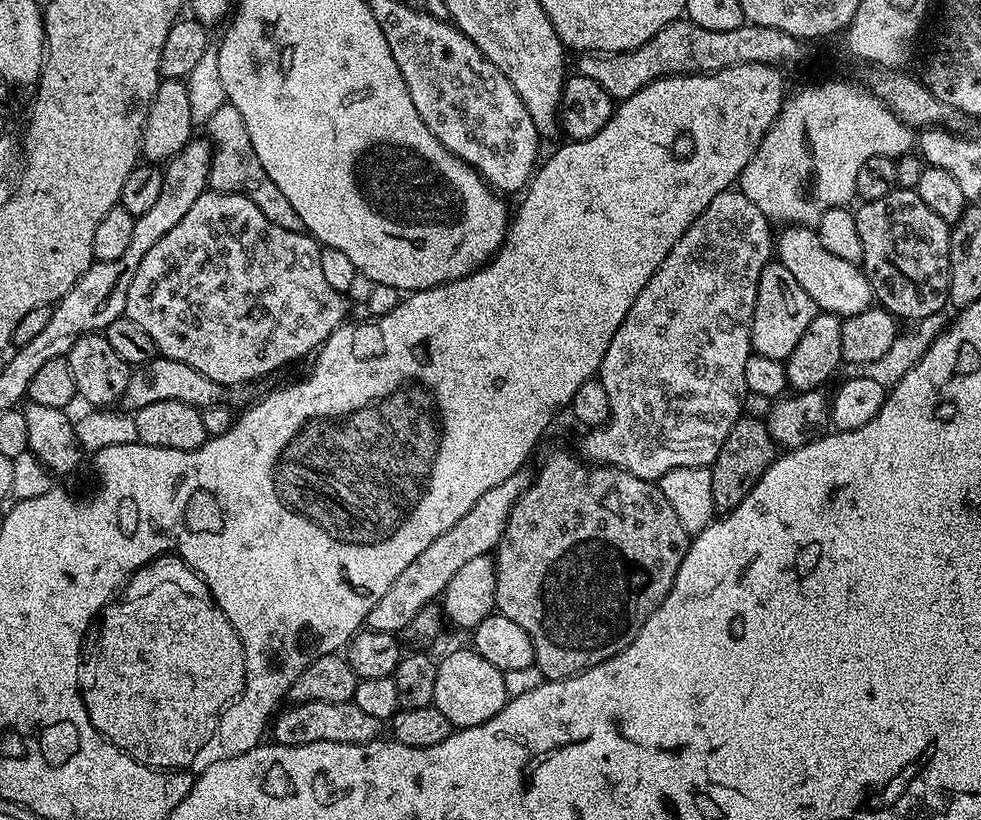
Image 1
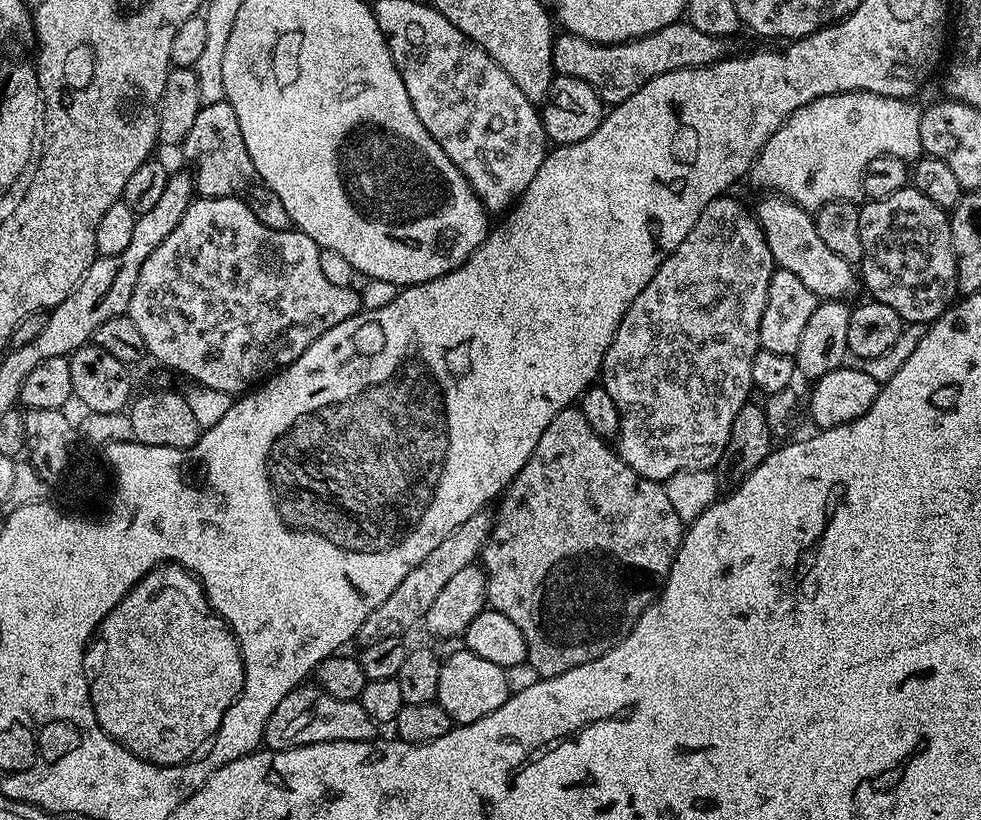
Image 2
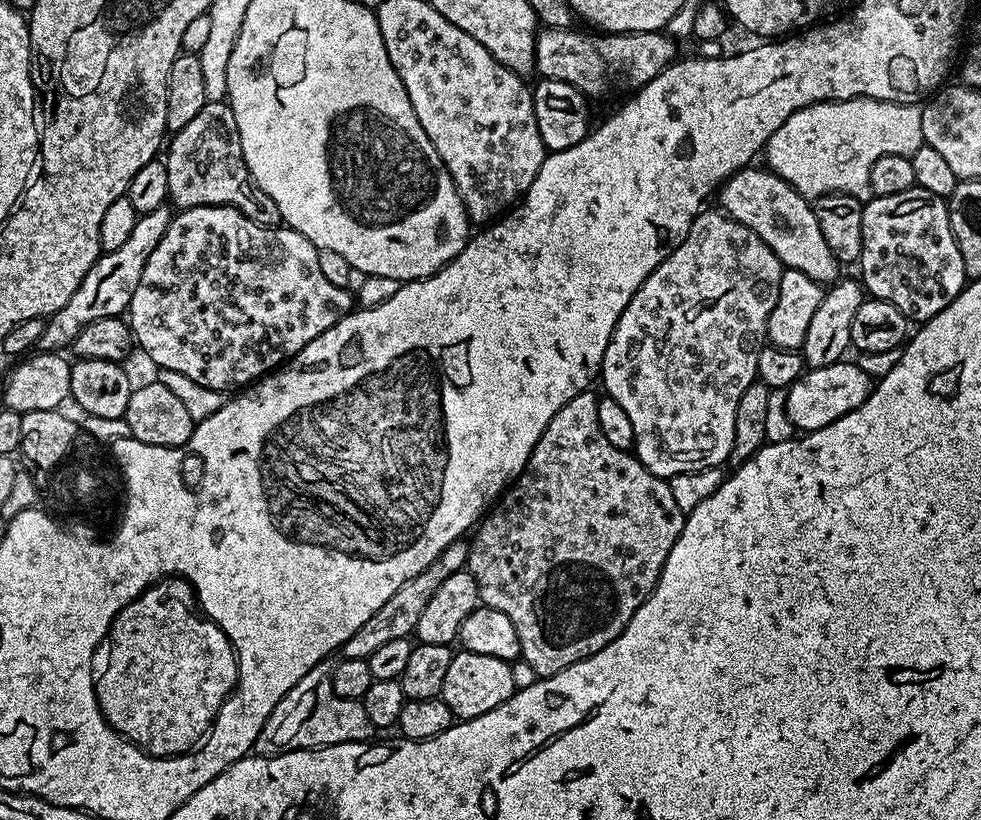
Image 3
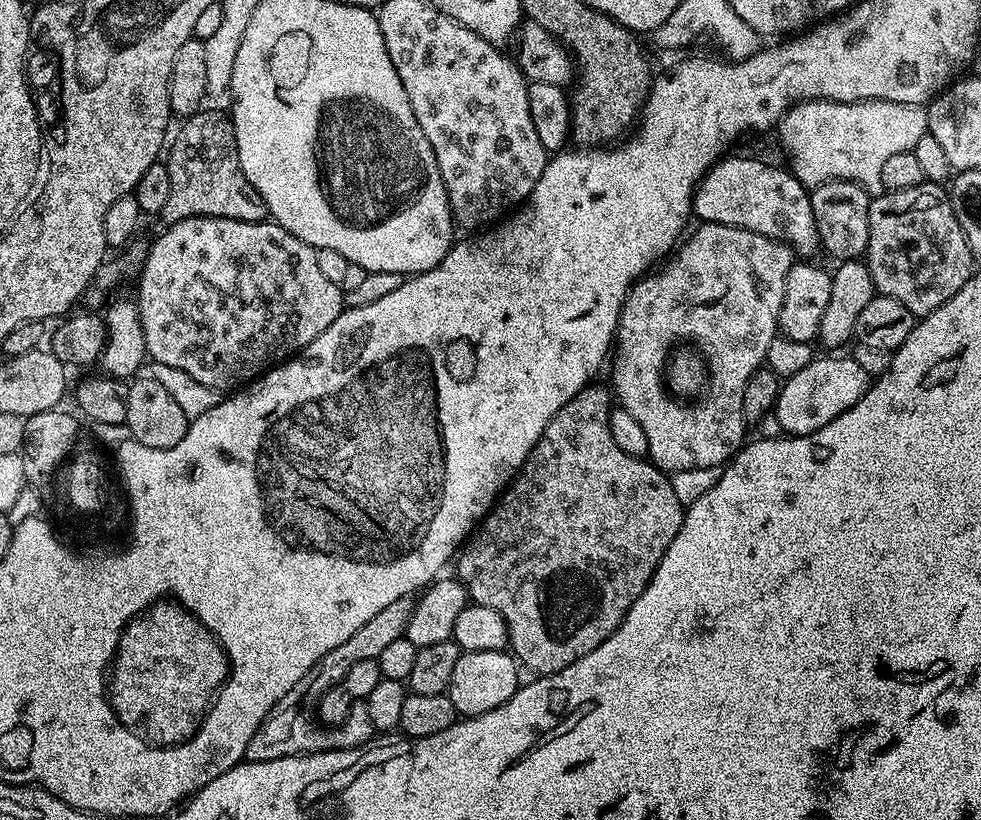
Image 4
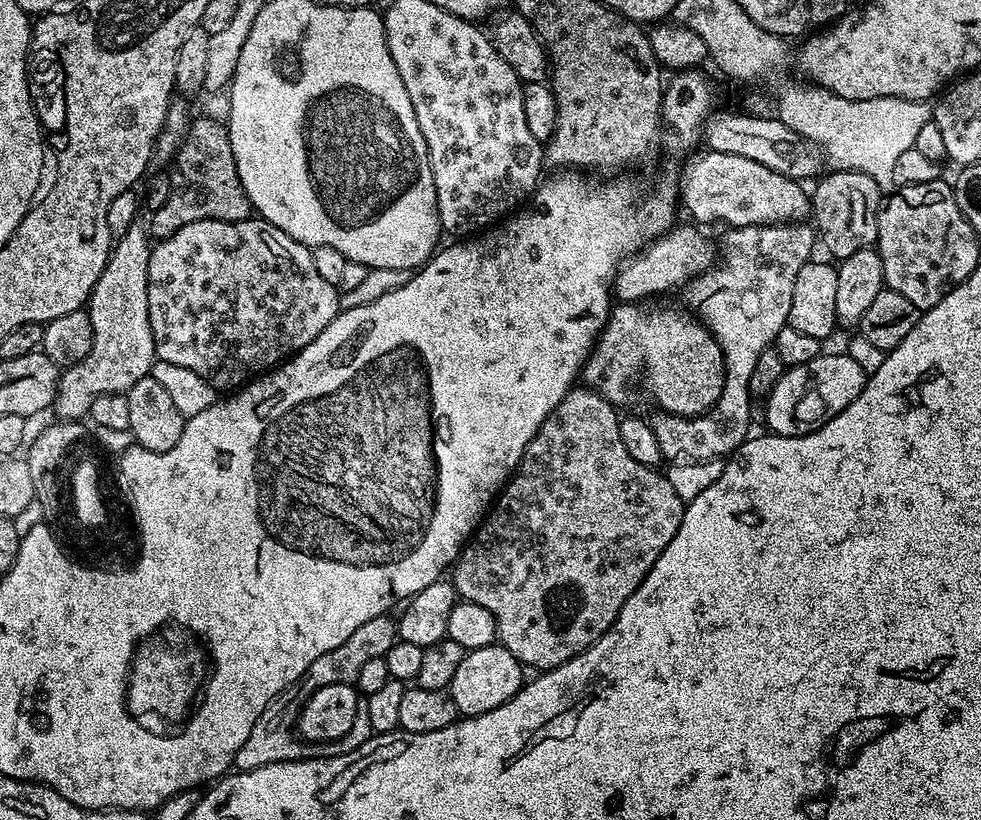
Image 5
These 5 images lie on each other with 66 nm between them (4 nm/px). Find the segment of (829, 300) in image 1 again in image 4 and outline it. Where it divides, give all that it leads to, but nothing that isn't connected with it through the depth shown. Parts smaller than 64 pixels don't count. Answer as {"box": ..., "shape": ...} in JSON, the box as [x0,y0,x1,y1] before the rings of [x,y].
{"box":[692,156,820,258],"shape":[[[732,156],[718,161],[696,185],[696,195],[692,198],[695,215],[704,222],[729,224],[735,228],[745,228],[762,234],[766,238],[780,240],[787,244],[800,258],[812,258],[820,248],[820,235],[814,222],[812,197],[809,189],[787,167],[767,164],[764,160],[751,160],[748,156]]]}

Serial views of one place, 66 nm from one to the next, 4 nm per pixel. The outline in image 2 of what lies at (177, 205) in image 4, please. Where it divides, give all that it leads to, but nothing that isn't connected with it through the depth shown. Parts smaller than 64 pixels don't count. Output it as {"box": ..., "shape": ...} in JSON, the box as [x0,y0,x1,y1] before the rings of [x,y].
{"box":[182,100,293,232],"shape":[[[227,100],[201,107],[198,118],[194,118],[194,126],[190,126],[190,134],[186,134],[182,151],[192,163],[190,171],[194,177],[194,188],[201,197],[238,198],[254,210],[258,222],[283,232],[293,227],[290,214],[286,214],[286,206],[282,206],[278,194],[274,194],[258,170],[254,170],[250,150],[246,150],[246,142],[242,138],[242,126],[238,126],[238,114],[234,114],[234,106],[230,106]]]}

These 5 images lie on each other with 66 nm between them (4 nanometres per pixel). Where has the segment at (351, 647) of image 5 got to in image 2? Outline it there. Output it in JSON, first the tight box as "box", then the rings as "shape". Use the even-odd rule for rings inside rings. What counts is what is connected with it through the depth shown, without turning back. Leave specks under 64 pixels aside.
{"box":[263,511,493,752],"shape":[[[487,511],[474,514],[474,518],[466,518],[466,522],[462,522],[462,526],[454,530],[454,534],[449,534],[437,548],[430,550],[430,554],[426,554],[426,558],[422,558],[422,562],[418,562],[418,566],[414,566],[414,570],[410,570],[410,574],[406,574],[402,582],[398,582],[394,594],[390,594],[390,598],[386,598],[382,606],[377,606],[366,617],[366,622],[362,622],[359,643],[365,645],[378,642],[378,638],[407,637],[408,631],[423,621],[426,610],[430,610],[430,605],[434,603],[434,598],[438,598],[442,586],[446,586],[446,582],[450,582],[450,578],[454,578],[458,570],[481,559],[484,544],[492,533],[492,522],[493,517]],[[301,686],[286,694],[278,702],[270,722],[266,722],[263,747],[273,752],[287,748],[305,748],[322,742],[366,742],[378,736],[378,725],[375,720],[362,710],[359,700],[339,700],[326,694],[318,686]]]}

